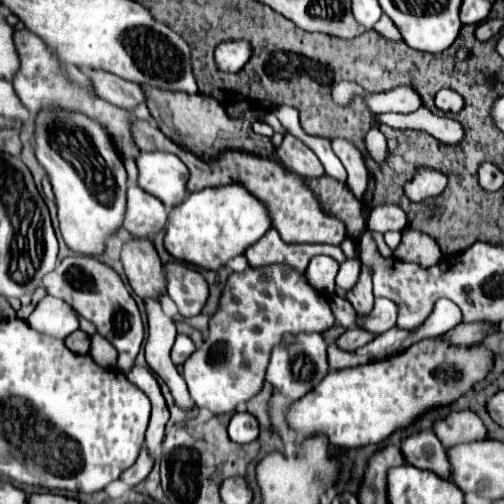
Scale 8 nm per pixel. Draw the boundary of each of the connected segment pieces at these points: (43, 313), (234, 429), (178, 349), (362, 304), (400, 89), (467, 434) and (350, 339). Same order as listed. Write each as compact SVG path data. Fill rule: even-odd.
M47 294L33 308L33 328L37 332L65 340L79 328L79 318L69 304Z
M235 412L231 422L229 422L229 438L233 442L251 442L257 440L259 436L259 424L257 418L251 416L249 412Z
M179 334L177 340L175 340L175 344L173 344L173 350L171 350L173 364L177 364L177 366L183 364L189 358L189 354L193 354L193 350L195 350L195 344L191 342L191 338Z
M367 268L361 270L359 282L351 292L347 292L347 298L353 304L359 318L369 316L369 312L373 310L373 294L371 294L371 272Z
M395 86L387 92L381 92L381 94L365 94L363 92L363 97L366 99L367 106L375 114L383 114L383 112L409 114L409 112L415 112L417 108L423 106L421 96L411 86Z
M451 412L445 420L435 424L435 434L445 448L453 448L457 444L469 444L471 440L485 440L487 428L475 412Z
M351 328L351 330L347 330L345 334L341 334L341 336L335 340L335 344L337 344L337 348L341 348L341 350L353 352L353 350L365 346L365 344L367 344L369 340L373 340L373 338L375 338L375 334L371 334L371 332L367 332L367 330Z

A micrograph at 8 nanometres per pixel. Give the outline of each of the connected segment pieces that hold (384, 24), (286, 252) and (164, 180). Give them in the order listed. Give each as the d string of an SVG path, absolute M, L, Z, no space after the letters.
M383 14L379 18L379 22L373 26L373 30L377 30L383 38L391 38L391 40L401 40L401 34L397 30L397 26L391 22L391 18L387 14Z
M269 230L259 242L247 248L245 256L251 266L267 266L267 264L291 264L295 270L305 272L309 260L317 254L327 254L337 262L345 262L341 246L329 244L287 244L281 240L277 230Z
M141 152L137 158L139 180L137 184L157 196L165 208L175 208L185 200L189 170L187 166L169 152Z

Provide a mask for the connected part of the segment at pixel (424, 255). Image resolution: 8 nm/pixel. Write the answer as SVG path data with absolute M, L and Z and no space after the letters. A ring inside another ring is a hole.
M405 228L403 240L401 240L399 248L393 252L393 256L397 260L415 262L423 268L429 268L429 266L437 264L443 254L441 254L441 248L437 248L437 244L433 242L433 238L425 236L423 232L417 232L413 228Z

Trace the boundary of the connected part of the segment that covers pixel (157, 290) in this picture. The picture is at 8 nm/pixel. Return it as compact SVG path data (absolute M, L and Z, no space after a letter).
M133 238L121 250L121 262L133 292L141 298L159 300L167 288L157 250L145 238Z

